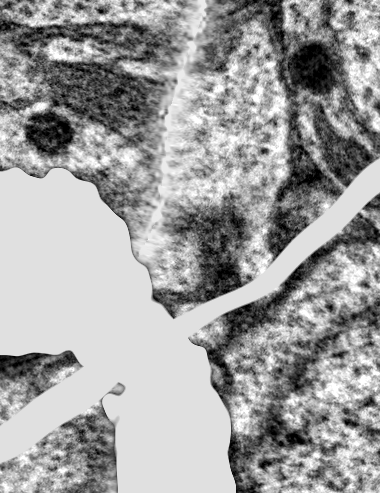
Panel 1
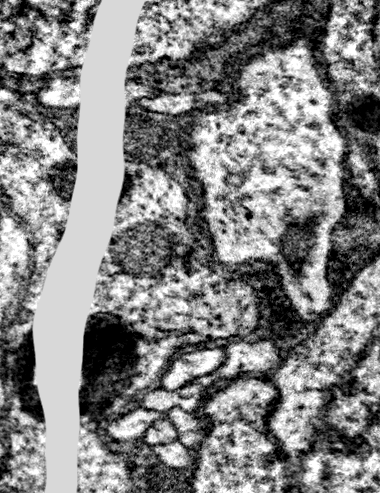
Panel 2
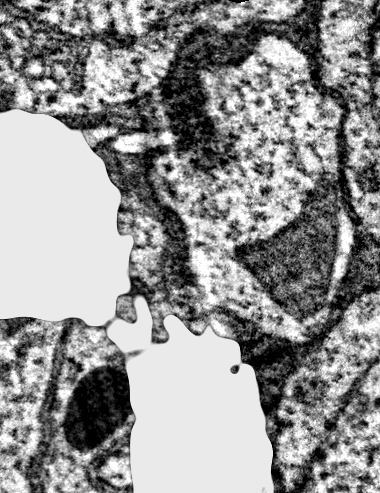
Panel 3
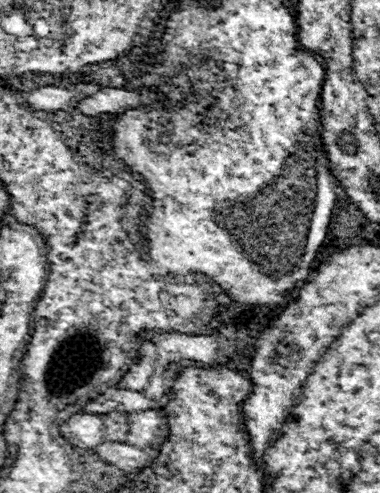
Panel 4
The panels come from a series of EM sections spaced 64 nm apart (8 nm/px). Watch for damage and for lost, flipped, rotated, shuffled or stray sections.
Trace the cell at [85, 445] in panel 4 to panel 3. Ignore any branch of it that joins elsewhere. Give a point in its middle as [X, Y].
[119, 472]

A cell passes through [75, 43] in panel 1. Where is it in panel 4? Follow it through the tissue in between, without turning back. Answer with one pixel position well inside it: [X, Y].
[50, 99]

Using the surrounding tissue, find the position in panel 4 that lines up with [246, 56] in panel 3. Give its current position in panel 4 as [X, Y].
[228, 17]

